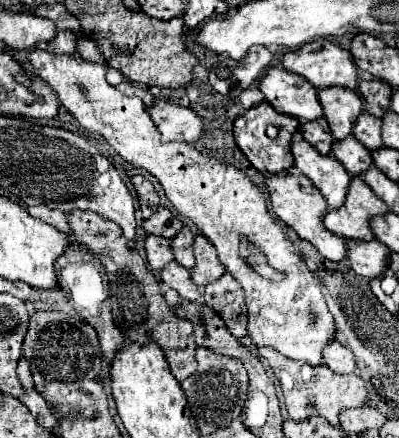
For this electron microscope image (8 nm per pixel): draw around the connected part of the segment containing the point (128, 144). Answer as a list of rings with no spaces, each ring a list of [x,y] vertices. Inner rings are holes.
[[[33,50],[29,54],[29,60],[31,60],[33,68],[37,70],[37,74],[57,92],[61,104],[79,120],[79,124],[93,134],[101,134],[119,152],[119,156],[123,160],[151,172],[165,188],[165,194],[167,194],[169,202],[175,206],[175,210],[179,214],[185,214],[189,220],[193,220],[197,224],[197,228],[201,230],[201,234],[205,234],[207,240],[217,248],[219,260],[245,290],[245,300],[247,300],[247,308],[249,308],[247,330],[253,340],[253,346],[271,346],[291,360],[301,360],[301,362],[309,362],[311,366],[321,366],[323,364],[323,348],[335,336],[335,320],[327,308],[327,302],[323,296],[323,284],[317,278],[317,272],[307,266],[305,256],[299,252],[299,248],[289,240],[285,226],[269,214],[261,188],[243,170],[239,170],[231,164],[225,164],[225,162],[217,162],[215,158],[203,156],[191,144],[185,144],[185,142],[163,144],[161,132],[151,122],[151,116],[147,114],[141,98],[125,96],[117,88],[113,88],[105,80],[103,66],[85,62],[85,60],[81,60],[79,54],[55,56],[55,54],[41,52],[41,50]],[[241,238],[247,238],[253,246],[257,246],[265,258],[273,258],[273,268],[277,272],[285,274],[285,278],[281,282],[273,282],[273,280],[259,276],[253,268],[249,268],[249,262],[239,254]]]

